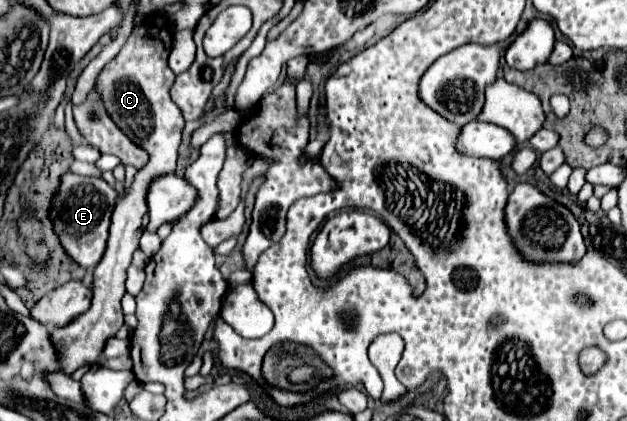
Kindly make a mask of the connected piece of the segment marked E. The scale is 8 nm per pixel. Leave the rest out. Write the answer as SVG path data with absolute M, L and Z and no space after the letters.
M66 172L60 176L60 186L50 204L50 220L54 224L54 232L64 252L78 266L94 268L100 262L106 250L114 200L116 200L116 190L102 178L78 176L72 172Z

